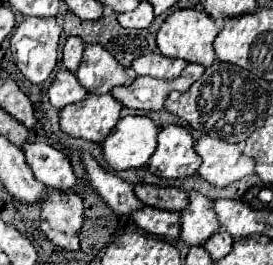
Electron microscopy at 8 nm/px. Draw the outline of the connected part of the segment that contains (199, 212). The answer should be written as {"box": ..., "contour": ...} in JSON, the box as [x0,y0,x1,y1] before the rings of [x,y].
{"box":[181,193,219,245],"contour":[[[189,193],[189,209],[181,213],[181,241],[191,245],[203,245],[215,231],[219,231],[219,219],[213,211],[213,199],[203,193]]]}

